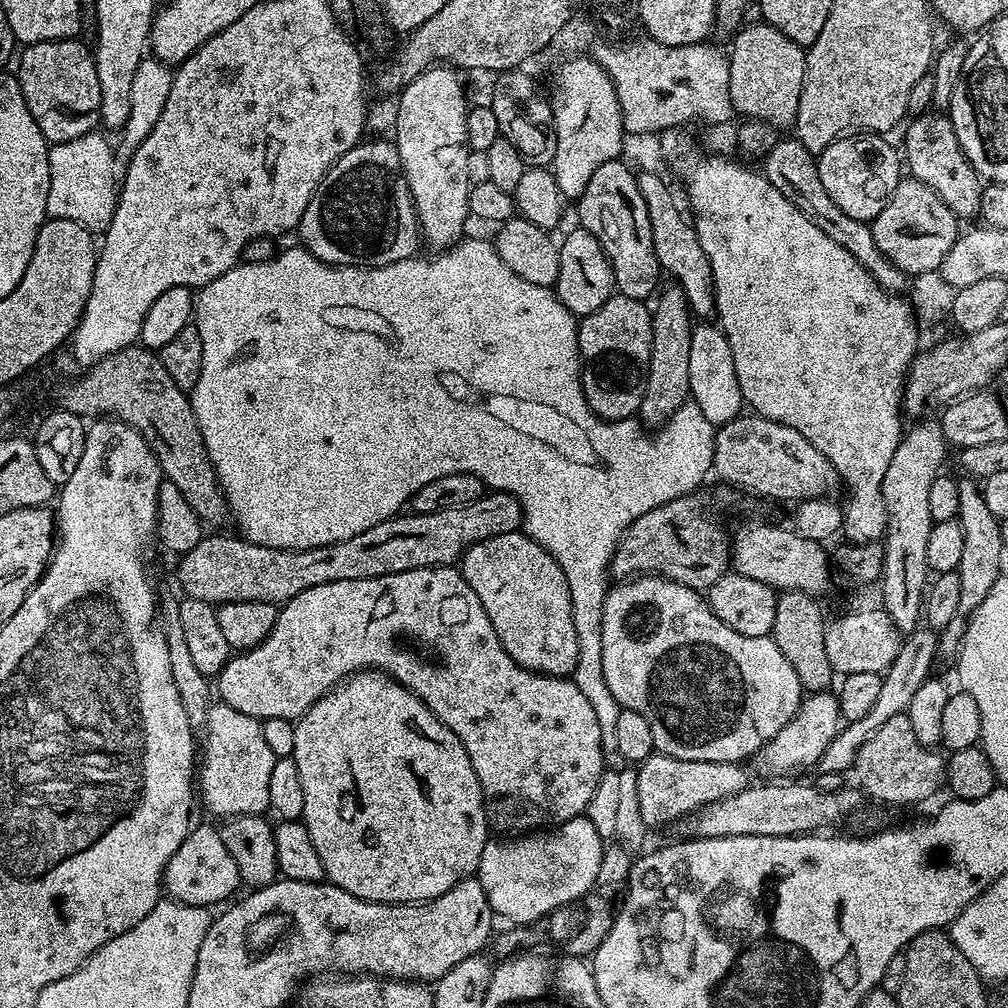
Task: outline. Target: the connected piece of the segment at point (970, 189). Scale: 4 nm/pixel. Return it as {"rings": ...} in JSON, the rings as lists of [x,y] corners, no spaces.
{"rings":[[[925,114],[911,121],[908,133],[904,136],[902,156],[911,179],[922,182],[946,202],[946,206],[961,221],[975,217],[980,211],[982,198],[982,177],[974,170],[974,166],[966,158],[962,146],[958,142],[958,134],[954,134],[951,119],[944,114]]]}

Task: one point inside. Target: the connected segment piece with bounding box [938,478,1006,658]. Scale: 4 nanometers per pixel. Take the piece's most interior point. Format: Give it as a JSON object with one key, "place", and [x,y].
{"place":[983,550]}

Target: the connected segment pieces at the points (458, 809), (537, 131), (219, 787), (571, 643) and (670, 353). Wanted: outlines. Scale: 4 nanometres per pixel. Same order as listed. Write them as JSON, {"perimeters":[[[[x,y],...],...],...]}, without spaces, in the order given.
{"perimeters":[[[[354,672],[311,704],[304,715],[295,721],[295,726],[294,750],[291,755],[298,766],[298,778],[302,782],[302,822],[310,834],[310,842],[314,842],[314,850],[318,850],[318,858],[322,858],[324,875],[331,883],[358,898],[379,904],[419,904],[436,900],[459,880],[469,879],[479,869],[482,850],[490,839],[490,825],[488,817],[484,815],[484,795],[474,774],[474,766],[470,766],[470,758],[460,739],[410,689],[393,680],[386,672]]],[[[505,70],[495,77],[492,84],[492,100],[490,106],[494,110],[494,118],[498,118],[498,130],[502,139],[510,142],[518,154],[532,166],[551,165],[556,153],[556,122],[552,119],[552,105],[549,97],[540,93],[540,88],[524,73],[524,70]]],[[[216,702],[208,709],[208,721],[202,730],[204,736],[204,761],[199,761],[198,764],[198,796],[204,799],[204,804],[213,812],[214,815],[220,816],[219,818],[231,818],[233,816],[254,816],[257,814],[264,814],[269,811],[268,803],[270,802],[270,773],[274,770],[274,762],[276,755],[274,750],[270,750],[270,746],[266,746],[266,738],[262,738],[262,730],[260,729],[261,721],[257,720],[254,716],[247,716],[238,710],[234,710],[228,704],[223,702]]],[[[523,531],[498,534],[468,548],[462,557],[462,571],[470,590],[478,594],[478,602],[482,602],[506,654],[510,654],[514,662],[544,676],[568,678],[575,673],[578,634],[574,630],[570,586],[566,582],[566,574],[562,574],[562,566],[554,562],[552,555],[542,545],[525,536]]],[[[678,286],[671,287],[668,289],[665,287],[659,293],[660,301],[657,302],[656,308],[654,304],[651,309],[650,366],[648,376],[644,380],[644,397],[638,413],[639,419],[645,425],[652,424],[651,426],[667,424],[670,417],[685,404],[690,396],[688,391],[690,386],[690,338],[694,327],[694,317],[684,291]]]]}

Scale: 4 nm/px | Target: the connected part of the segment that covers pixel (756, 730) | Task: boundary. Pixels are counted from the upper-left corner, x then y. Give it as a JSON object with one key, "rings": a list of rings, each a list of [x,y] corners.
{"rings":[[[645,574],[635,578],[625,579],[623,582],[616,582],[611,585],[606,594],[606,602],[602,610],[602,674],[606,674],[606,686],[610,686],[610,694],[614,694],[614,698],[620,703],[621,708],[629,708],[638,714],[642,714],[642,718],[646,718],[646,722],[650,722],[650,730],[654,734],[654,746],[656,752],[662,756],[673,756],[679,760],[705,760],[706,762],[714,762],[715,764],[735,764],[744,762],[747,756],[752,757],[759,753],[767,740],[772,740],[774,734],[778,734],[778,730],[782,730],[782,726],[786,726],[786,722],[790,722],[790,718],[794,718],[794,714],[799,710],[802,703],[802,687],[798,674],[795,673],[794,666],[783,656],[782,650],[776,645],[771,635],[767,636],[747,636],[746,634],[738,634],[738,630],[734,630],[730,626],[726,626],[726,622],[722,622],[713,612],[711,606],[708,605],[707,599],[697,589],[687,588],[678,582],[669,580],[666,576],[653,576]]]}

